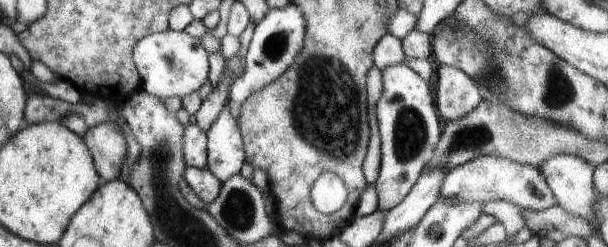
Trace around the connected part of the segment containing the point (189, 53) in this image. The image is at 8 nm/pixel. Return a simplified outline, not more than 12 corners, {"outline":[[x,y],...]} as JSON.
{"outline":[[168,28],[132,49],[140,89],[197,92],[209,75],[198,37]]}

